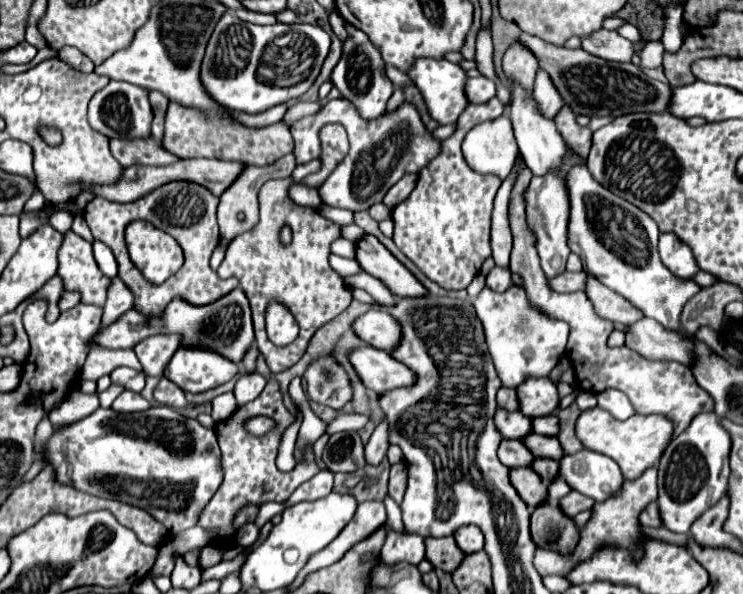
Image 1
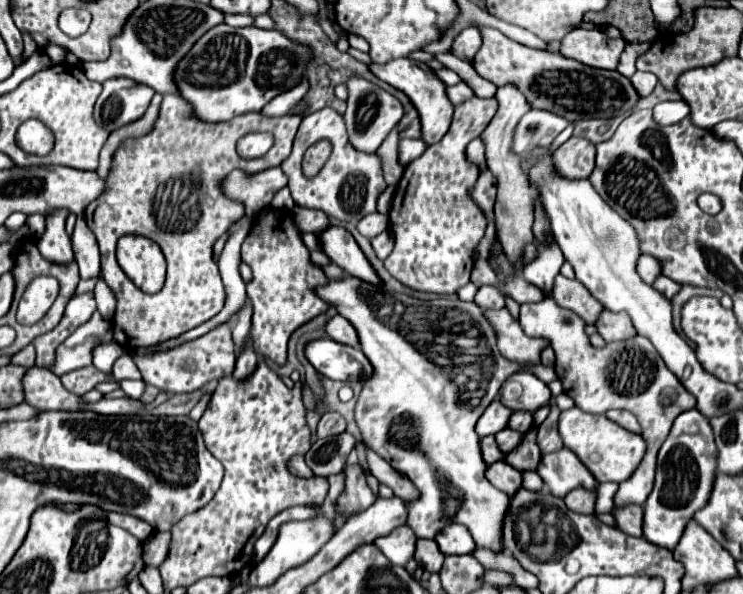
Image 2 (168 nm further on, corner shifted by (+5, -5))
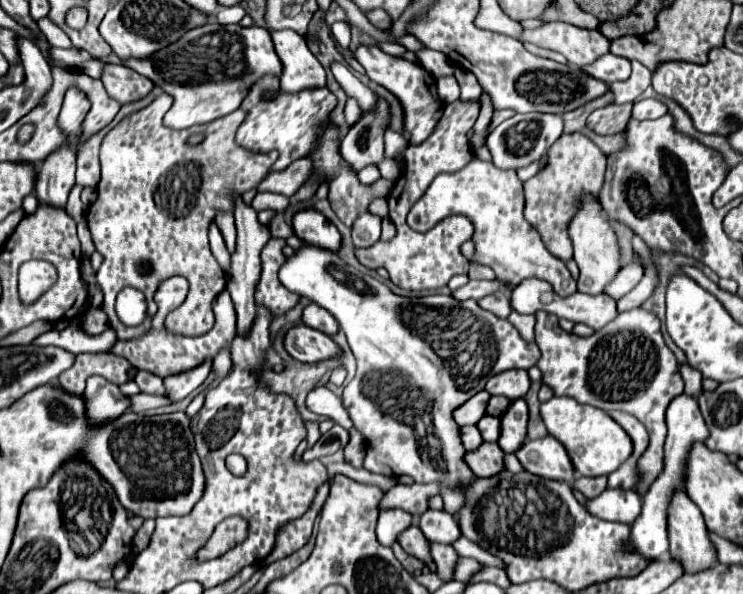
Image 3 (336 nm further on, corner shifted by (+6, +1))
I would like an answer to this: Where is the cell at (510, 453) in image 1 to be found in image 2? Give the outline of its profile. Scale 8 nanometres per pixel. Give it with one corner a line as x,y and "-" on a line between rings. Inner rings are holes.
482,437
480,439
480,445
482,445
482,459
490,465
494,461
500,461
504,455
500,453
500,449
496,447
496,441
494,437

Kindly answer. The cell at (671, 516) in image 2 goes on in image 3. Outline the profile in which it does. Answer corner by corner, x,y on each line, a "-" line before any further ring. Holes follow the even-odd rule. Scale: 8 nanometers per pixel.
685,393
671,401
671,405
667,409
667,427
669,427
669,433
667,433
667,441
665,441
665,459
663,459
665,467
663,467
661,475
649,487
647,495
643,497
643,511
641,511
639,519
631,525
631,547
647,559
657,559
669,551
669,533
667,533
669,503
671,503
677,487
685,489
687,457
689,457
693,443
697,443
697,441
703,443
709,437
705,421
701,419
697,399
693,399

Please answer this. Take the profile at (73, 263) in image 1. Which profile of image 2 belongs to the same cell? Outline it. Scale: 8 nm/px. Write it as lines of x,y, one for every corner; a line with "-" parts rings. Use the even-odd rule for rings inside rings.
50,209
46,213
46,231
36,241
42,257
52,263
66,265
74,259
72,241
64,229
68,213
70,213
68,209
54,209
54,211

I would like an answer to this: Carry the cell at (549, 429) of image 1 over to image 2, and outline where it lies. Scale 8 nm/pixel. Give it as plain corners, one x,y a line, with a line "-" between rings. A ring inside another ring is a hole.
512,413
508,427
518,431
518,433
526,433
532,425
532,413

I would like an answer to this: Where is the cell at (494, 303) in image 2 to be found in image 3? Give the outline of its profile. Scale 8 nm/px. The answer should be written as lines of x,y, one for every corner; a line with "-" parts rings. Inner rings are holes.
497,293
497,295
487,295
483,299
477,301
481,307
485,307
487,311
495,313
497,317
507,317
509,311
511,311
511,303
509,303
509,295
505,293

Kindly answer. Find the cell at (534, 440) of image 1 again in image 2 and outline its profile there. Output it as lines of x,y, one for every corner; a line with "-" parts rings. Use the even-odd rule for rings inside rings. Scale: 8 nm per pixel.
502,429
502,433
494,435
494,439
498,441
498,447
502,449
502,453
510,453
522,439
522,433
514,433
512,429

